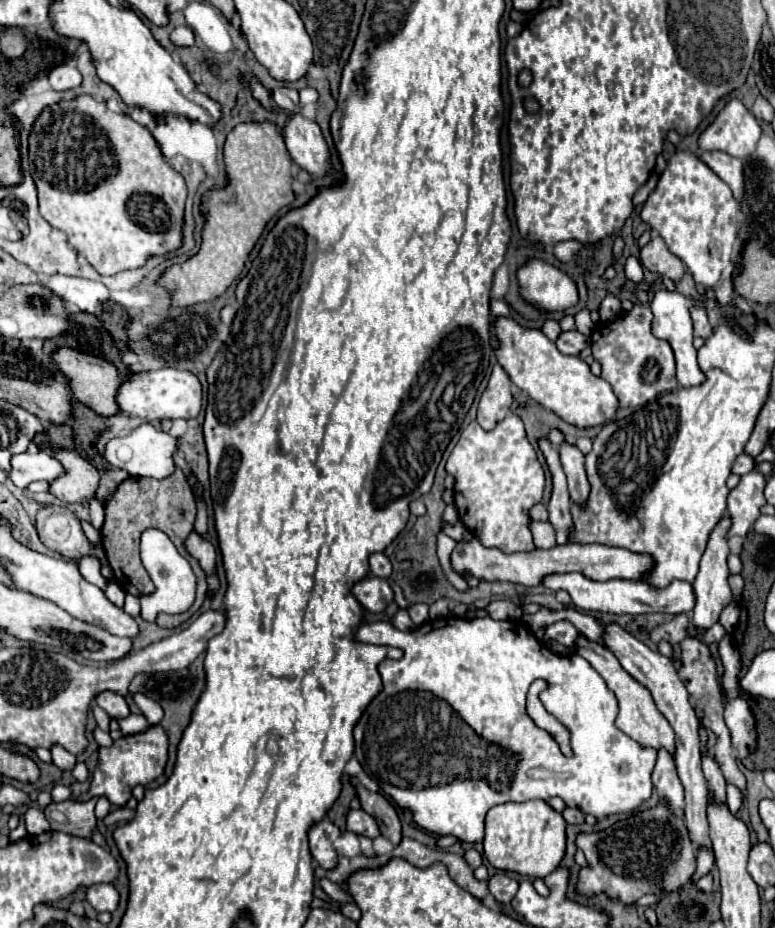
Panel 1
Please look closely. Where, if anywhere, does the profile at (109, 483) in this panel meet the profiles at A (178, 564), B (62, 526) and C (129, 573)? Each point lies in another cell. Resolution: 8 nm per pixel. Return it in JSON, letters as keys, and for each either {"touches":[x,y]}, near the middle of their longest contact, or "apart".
{"A":"apart","B":"apart","C":{"touches":[115,489]}}

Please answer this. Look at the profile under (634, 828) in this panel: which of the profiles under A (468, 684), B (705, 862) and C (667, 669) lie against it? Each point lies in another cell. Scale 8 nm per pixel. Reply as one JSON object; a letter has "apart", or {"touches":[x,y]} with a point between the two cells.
{"A":{"touches":[633,811]},"B":{"touches":[695,862]},"C":{"touches":[688,832]}}

